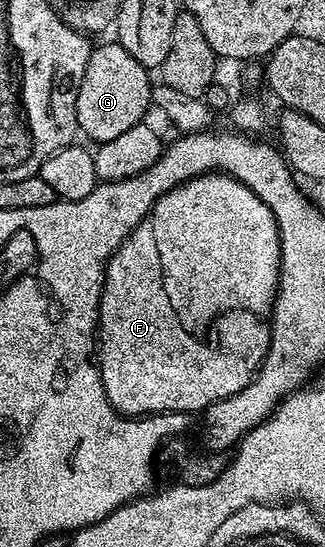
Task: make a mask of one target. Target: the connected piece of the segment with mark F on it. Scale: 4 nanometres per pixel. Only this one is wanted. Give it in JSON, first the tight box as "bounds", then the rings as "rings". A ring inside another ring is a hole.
{"bounds":[96,233,271,417],"rings":[[[147,233],[147,237],[139,237],[139,241],[147,241],[147,249],[139,253],[143,261],[135,261],[131,253],[123,257],[122,245],[108,261],[103,279],[96,332],[97,364],[103,377],[103,390],[111,406],[125,417],[204,412],[213,403],[241,391],[255,378],[271,342],[268,322],[258,314],[231,310],[219,325],[221,343],[214,349],[196,344],[181,331],[175,333],[171,311],[165,309],[167,303],[161,305],[155,301],[155,283],[159,275],[155,259],[157,239],[153,233]],[[135,265],[143,265],[143,273],[151,269],[151,277],[127,281],[131,273],[139,273]]]}

